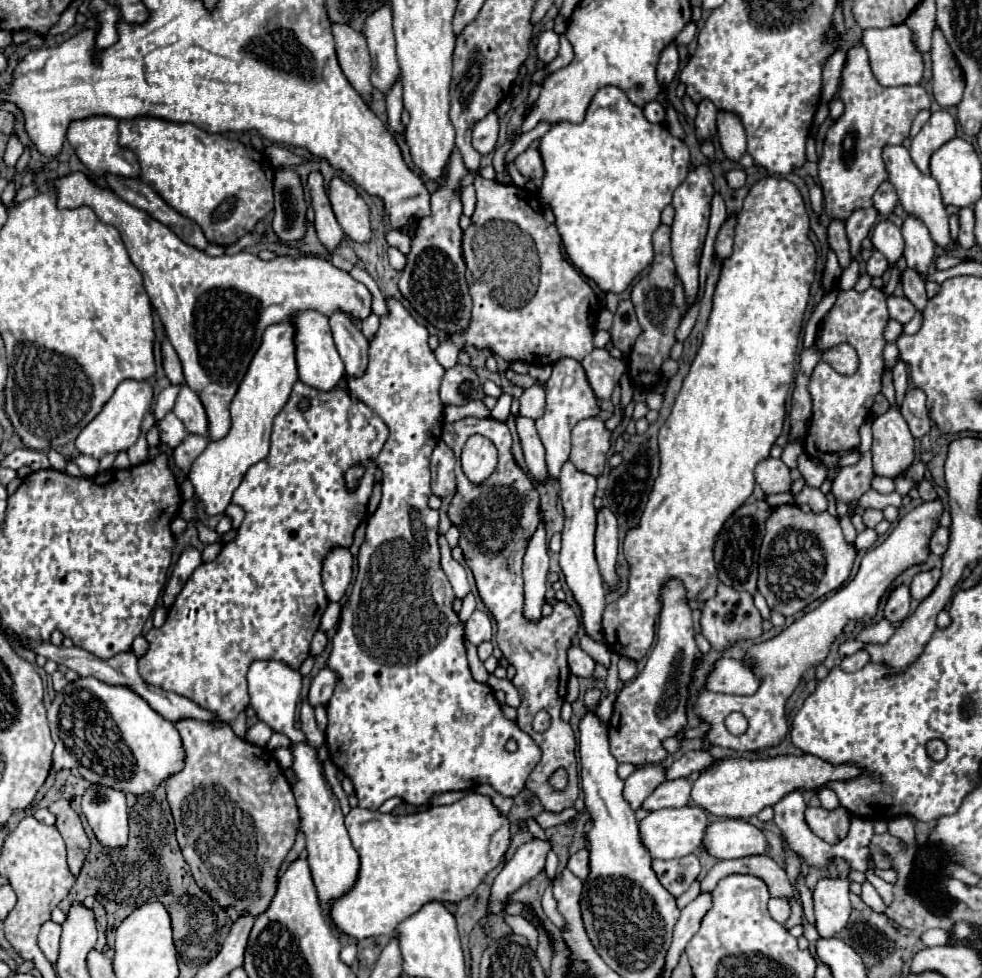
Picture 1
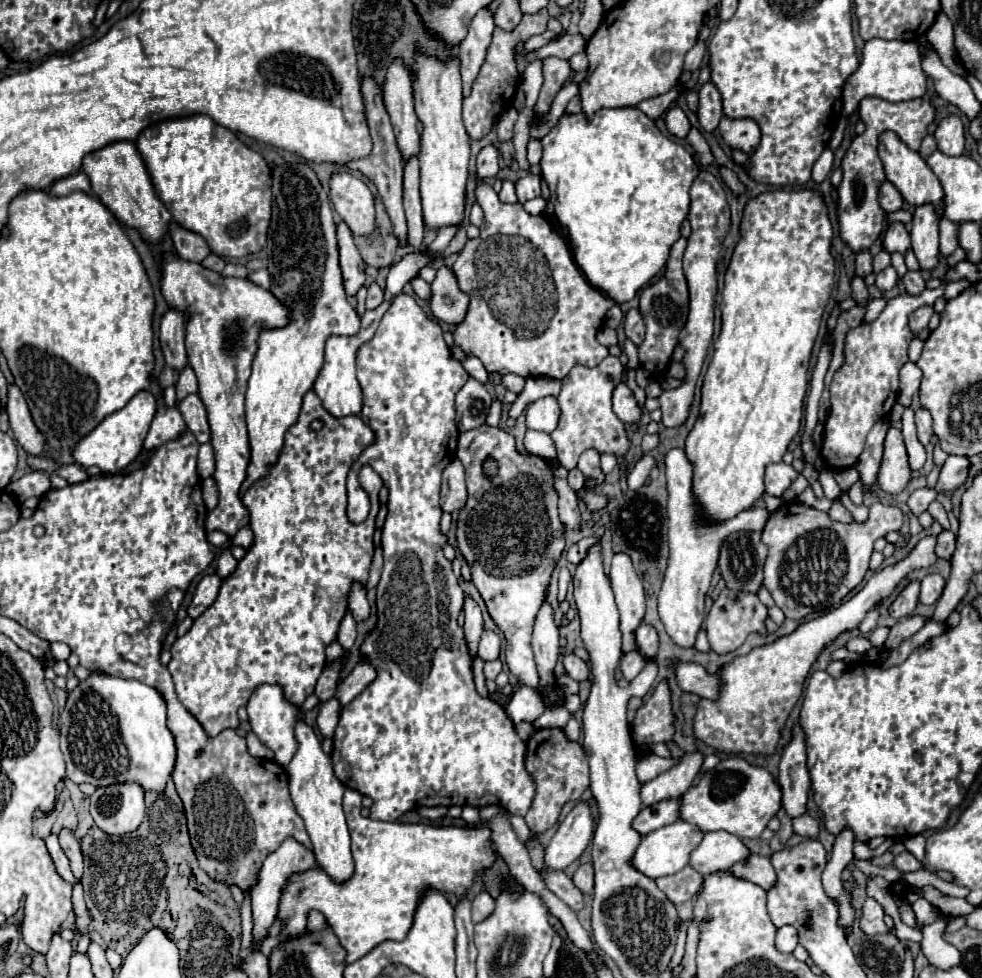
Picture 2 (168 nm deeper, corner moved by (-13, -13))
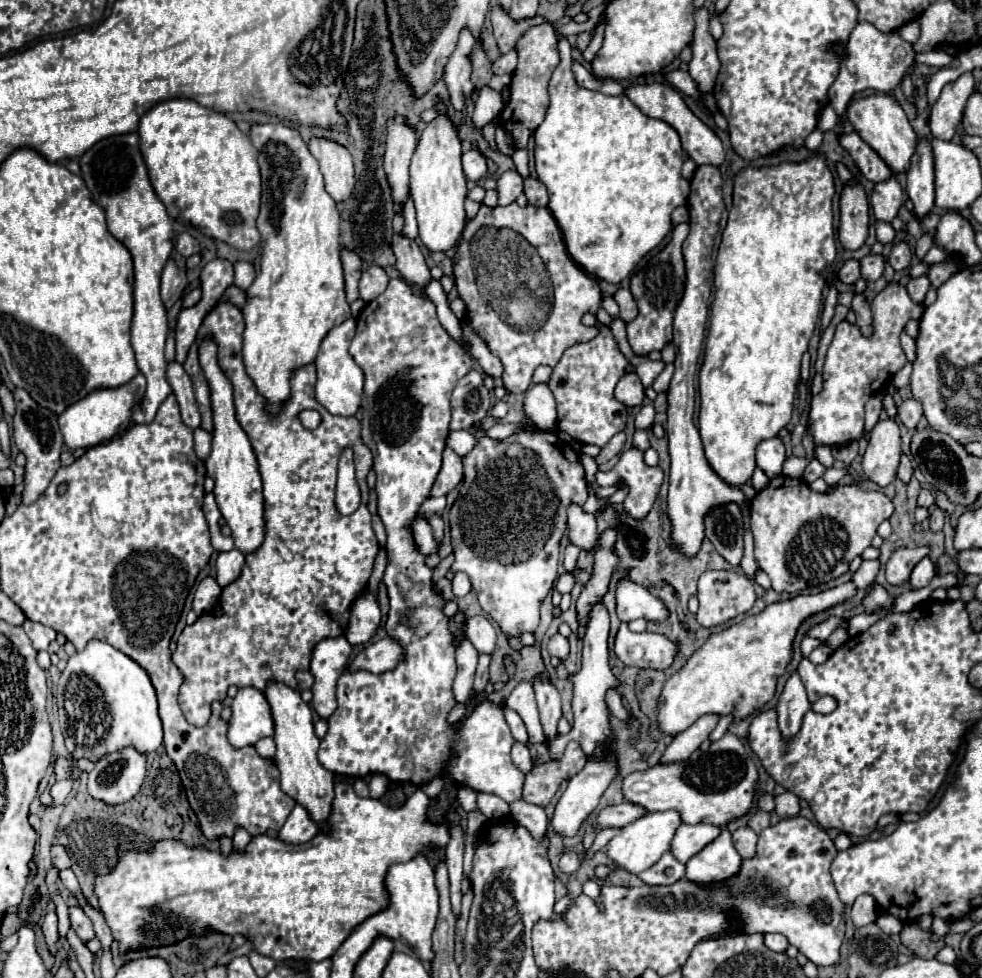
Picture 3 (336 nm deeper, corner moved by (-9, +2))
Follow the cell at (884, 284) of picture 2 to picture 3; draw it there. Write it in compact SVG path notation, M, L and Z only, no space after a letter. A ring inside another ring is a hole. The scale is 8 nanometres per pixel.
M866 255L860 259L860 267L862 267L862 277L866 281L876 281L878 277L882 277L884 273L884 265L886 265L886 257L884 255Z

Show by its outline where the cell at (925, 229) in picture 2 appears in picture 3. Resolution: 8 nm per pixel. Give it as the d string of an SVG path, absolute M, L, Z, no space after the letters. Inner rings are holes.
M918 141L916 153L908 169L906 191L914 203L914 215L918 219L928 217L930 209L934 207L934 165L928 141Z

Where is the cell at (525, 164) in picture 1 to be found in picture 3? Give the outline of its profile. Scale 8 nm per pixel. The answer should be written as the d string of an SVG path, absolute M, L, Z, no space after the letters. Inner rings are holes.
M510 169L498 179L498 205L510 205L524 191L524 179L516 169Z

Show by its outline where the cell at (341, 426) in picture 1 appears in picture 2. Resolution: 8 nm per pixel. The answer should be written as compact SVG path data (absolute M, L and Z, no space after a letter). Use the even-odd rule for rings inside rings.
M308 390L304 394L304 402L302 402L302 410L300 410L300 418L294 426L290 426L290 430L286 432L286 438L284 438L284 446L280 450L280 456L276 460L276 464L272 464L268 468L268 474L260 480L256 480L244 494L244 504L250 512L250 528L254 532L254 544L252 548L246 552L246 556L238 562L238 568L236 572L224 580L222 588L220 588L220 594L216 598L216 602L200 616L194 620L192 628L174 642L172 646L172 662L168 664L168 670L174 678L174 684L176 684L176 694L178 694L178 700L182 702L182 706L202 724L204 732L214 738L218 736L224 728L236 728L238 726L238 708L244 706L252 694L254 688L262 686L262 684L278 684L284 688L284 696L286 700L290 700L294 706L302 706L304 700L314 692L314 686L316 686L316 680L318 676L322 674L324 666L326 666L326 656L324 656L324 650L328 644L332 644L336 640L336 634L338 634L338 626L346 614L346 608L348 608L348 592L352 588L352 582L360 582L360 584L366 584L368 580L368 568L370 568L370 562L372 562L372 556L374 556L374 544L372 544L372 534L374 534L374 518L378 514L378 490L382 486L380 482L380 476L372 470L372 468L362 468L360 472L360 482L362 482L362 488L366 490L366 494L370 496L370 502L372 502L372 510L370 510L370 516L362 522L362 524L352 524L346 516L346 474L352 466L352 462L360 456L360 452L374 442L374 432L370 430L368 424L362 422L360 416L346 416L346 418L334 418L330 416L320 398L316 396L314 390ZM312 420L320 420L322 422L322 430L314 432L310 430L310 422Z

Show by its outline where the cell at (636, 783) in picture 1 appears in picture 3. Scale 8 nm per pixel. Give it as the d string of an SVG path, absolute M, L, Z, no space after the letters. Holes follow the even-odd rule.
M704 715L694 725L690 725L686 731L678 733L672 739L672 743L666 747L660 763L662 765L668 765L668 763L686 761L702 745L702 741L708 739L708 735L716 727L718 719L720 719L718 715Z

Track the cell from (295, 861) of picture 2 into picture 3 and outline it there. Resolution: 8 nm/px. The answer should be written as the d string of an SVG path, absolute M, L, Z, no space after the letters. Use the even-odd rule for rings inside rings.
M296 805L292 809L292 813L288 815L286 823L282 825L282 829L278 831L278 839L280 841L286 841L286 843L292 843L292 845L298 845L298 843L306 843L310 841L312 837L318 835L318 827L314 825L314 821L308 817L306 809Z

